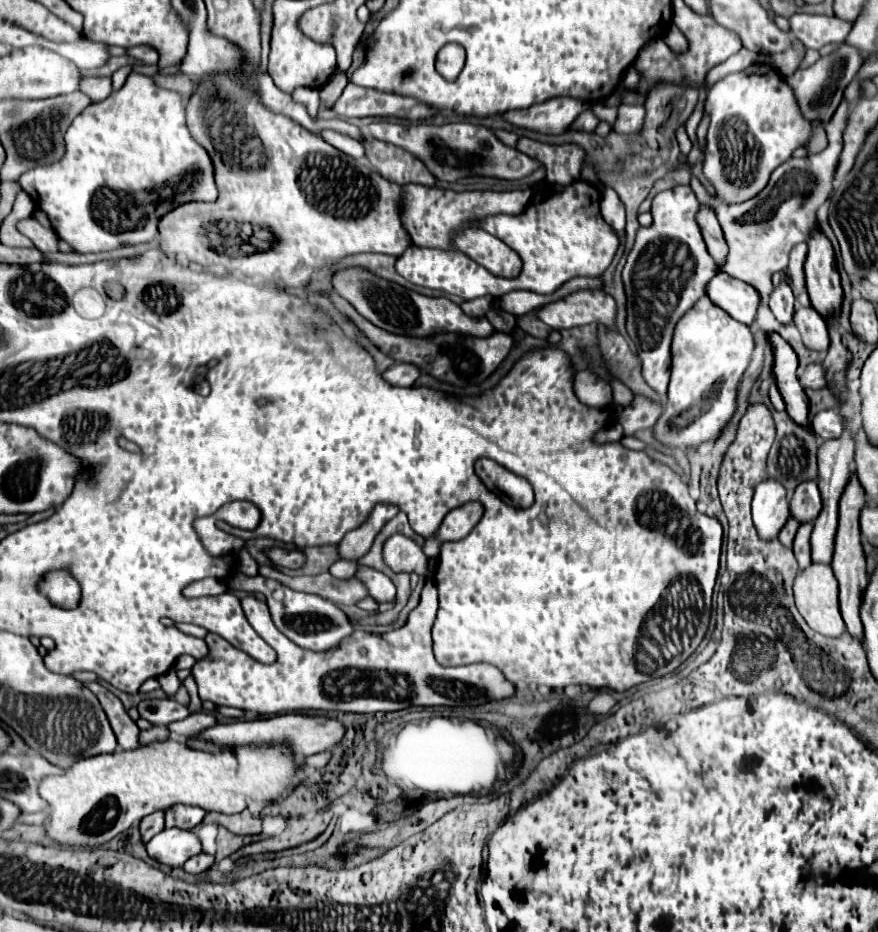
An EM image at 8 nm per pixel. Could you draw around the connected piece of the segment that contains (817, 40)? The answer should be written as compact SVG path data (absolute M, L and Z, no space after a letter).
M796 13L790 17L790 31L808 49L822 49L828 43L842 43L852 29L852 23L838 17Z

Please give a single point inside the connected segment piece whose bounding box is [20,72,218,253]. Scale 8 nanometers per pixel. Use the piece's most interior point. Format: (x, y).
(129, 159)

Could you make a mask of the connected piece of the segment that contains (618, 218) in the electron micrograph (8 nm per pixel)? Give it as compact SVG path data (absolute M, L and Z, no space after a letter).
M604 189L602 193L602 203L600 203L600 209L602 209L602 217L606 223L610 223L618 233L620 237L624 237L624 225L626 225L626 215L624 215L624 205L620 201L620 197L616 195L614 189Z

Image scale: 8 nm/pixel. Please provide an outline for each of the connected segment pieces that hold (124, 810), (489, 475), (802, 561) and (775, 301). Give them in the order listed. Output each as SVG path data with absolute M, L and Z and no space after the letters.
M166 739L162 743L142 745L132 751L114 751L108 755L96 755L88 759L76 761L70 771L64 775L52 775L42 779L40 783L40 797L50 803L50 819L46 823L46 835L60 845L84 845L84 847L98 847L110 841L112 837L126 831L132 823L140 821L142 817L164 811L172 805L196 805L204 811L216 811L224 815L240 813L248 807L248 801L260 803L276 803L290 793L298 785L298 771L302 759L294 753L288 743L270 743L262 745L240 745L230 747L222 745L218 753L206 753L198 749L190 749L186 743L178 739Z
M478 459L474 467L480 481L508 505L530 507L534 503L532 485L524 477L504 469L492 459Z
M804 523L800 525L794 539L794 555L798 559L800 569L810 565L810 533L812 533L812 523Z
M780 283L770 295L770 309L782 325L788 325L794 315L794 295L788 283Z

